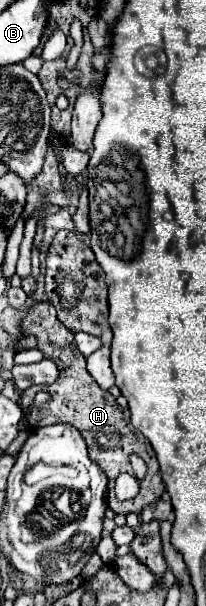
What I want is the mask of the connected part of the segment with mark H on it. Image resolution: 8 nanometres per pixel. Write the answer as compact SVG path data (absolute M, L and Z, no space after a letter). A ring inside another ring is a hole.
M49 302L31 304L31 308L25 312L25 316L21 320L21 334L23 336L35 336L37 338L37 350L43 352L43 358L49 358L59 368L59 378L53 384L31 386L21 394L21 406L25 406L25 408L33 406L33 398L39 390L43 390L51 396L51 400L47 404L43 404L39 408L31 408L31 414L27 418L29 426L39 428L39 426L49 426L49 424L63 422L63 424L75 426L81 432L81 436L85 438L85 442L89 446L91 460L95 460L103 468L103 472L109 480L107 504L115 514L129 514L129 512L139 514L143 510L143 506L157 502L165 488L163 488L161 476L157 476L159 466L157 466L157 458L153 456L151 444L141 434L137 434L137 430L131 424L127 424L129 422L129 412L119 408L115 398L107 390L101 390L97 386L97 382L91 378L91 374L85 368L85 358L81 356L81 352L75 346L73 332L69 332L63 324L59 324L59 320L55 316L55 308ZM131 454L137 454L147 462L147 474L139 484L139 494L131 500L119 502L115 498L113 484L115 484L115 478L121 472L131 474L131 462L129 462Z

